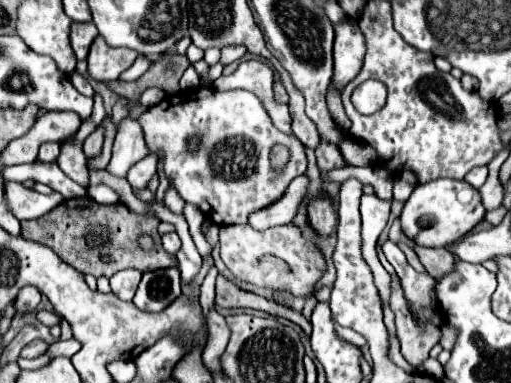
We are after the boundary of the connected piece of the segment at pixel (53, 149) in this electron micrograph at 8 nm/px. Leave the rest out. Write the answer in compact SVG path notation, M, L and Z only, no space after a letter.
M73 136L61 140L61 142L45 142L45 144L41 144L39 154L37 154L37 162L41 162L41 164L55 164L57 158L59 158L59 152L61 152L61 144L69 142L69 140L73 140Z

